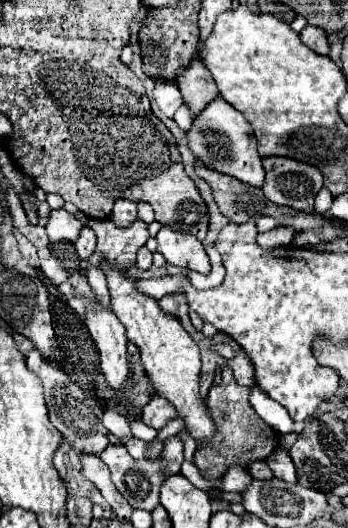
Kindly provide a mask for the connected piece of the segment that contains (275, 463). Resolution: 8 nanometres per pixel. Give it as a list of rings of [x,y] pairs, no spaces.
[[[276,449],[276,453],[272,453],[272,457],[268,457],[268,467],[274,473],[274,477],[288,481],[288,483],[296,483],[296,467],[290,459],[290,453],[284,449]]]

